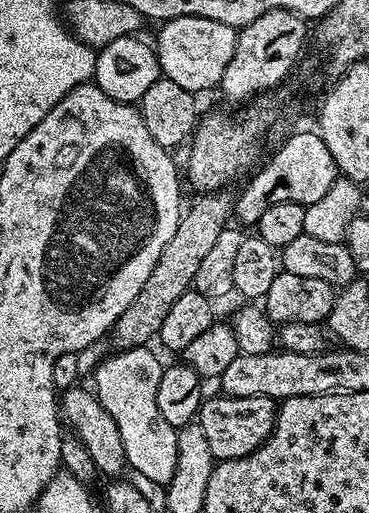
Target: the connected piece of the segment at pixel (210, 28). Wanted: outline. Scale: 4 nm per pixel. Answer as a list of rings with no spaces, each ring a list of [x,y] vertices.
[[[183,16],[170,18],[159,29],[155,49],[164,77],[193,93],[220,85],[223,73],[234,56],[236,27],[208,20],[207,17]]]

